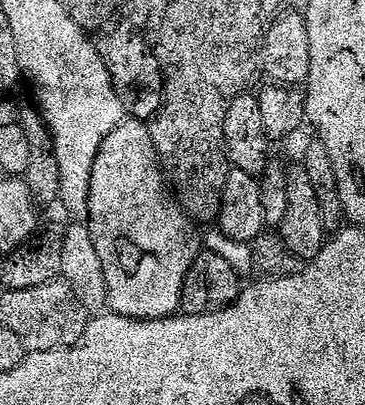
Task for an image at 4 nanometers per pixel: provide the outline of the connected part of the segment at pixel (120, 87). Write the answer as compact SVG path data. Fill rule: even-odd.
M109 27L103 33L103 35L105 34L104 41L99 41L98 51L104 60L105 66L108 67L108 73L112 76L112 89L118 94L125 113L131 119L145 122L151 121L164 106L164 76L160 72L158 58L152 53L152 48L148 45L148 41L145 40L143 32L133 30L131 27L129 27L130 29L111 28Z

